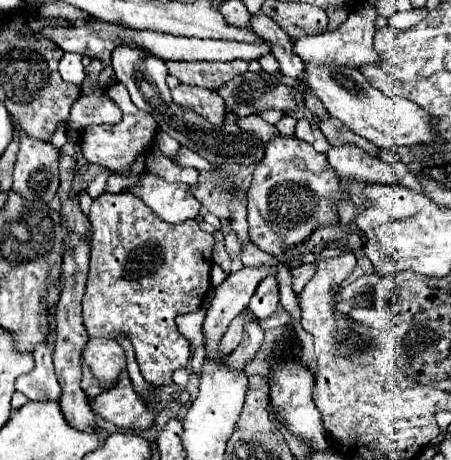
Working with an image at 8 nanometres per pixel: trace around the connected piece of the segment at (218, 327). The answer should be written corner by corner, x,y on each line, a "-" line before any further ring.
246,266
242,268
240,272
236,274
230,274
220,286
216,286
216,292
214,292
214,300
206,312
206,320
204,320
204,326
202,326
202,332
204,332
204,348
206,348
206,358
216,362
216,364
222,364
222,358
220,358
220,350
218,350
218,344
220,344
220,338
224,336
224,330
228,328
228,324
232,322
234,316
238,316
250,302
256,286
260,284
262,278
266,278
268,274
276,274
274,268
270,266

